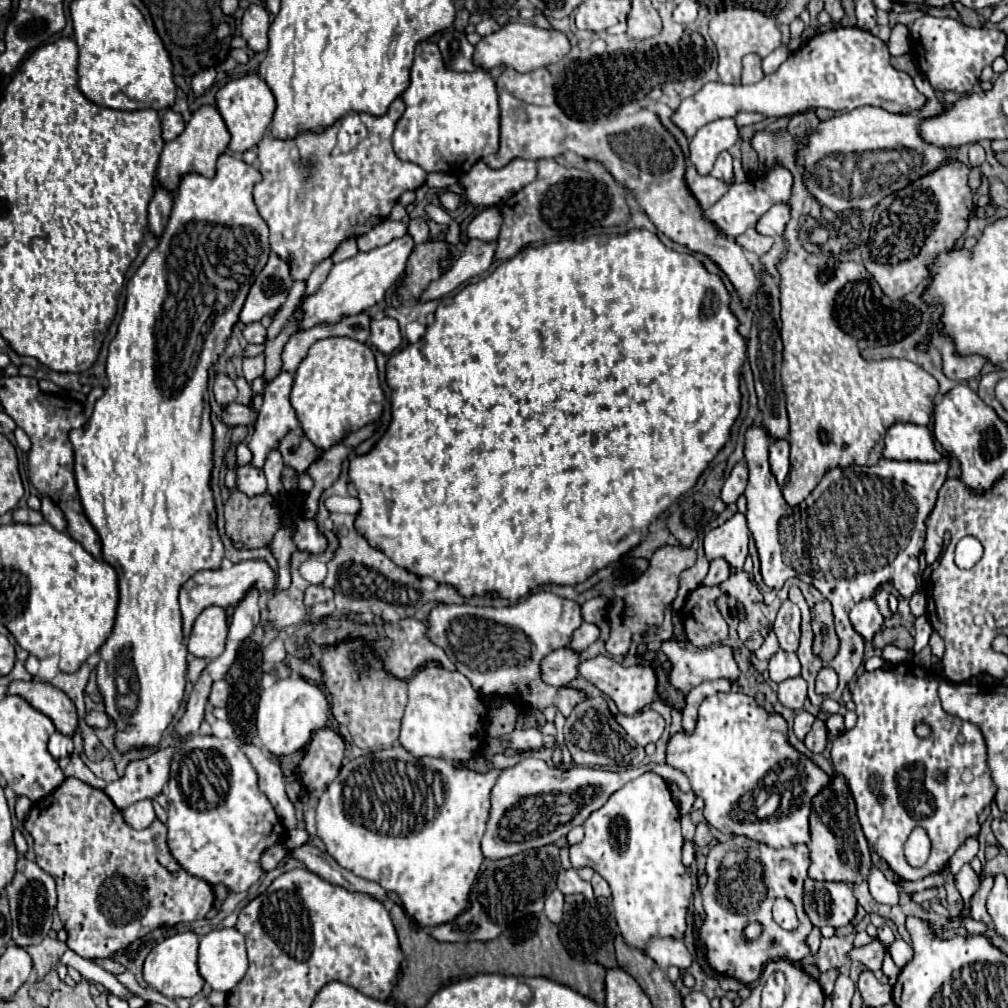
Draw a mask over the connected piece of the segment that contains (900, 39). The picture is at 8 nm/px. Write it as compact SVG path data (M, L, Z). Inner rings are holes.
M897 24L891 32L891 38L887 42L891 56L901 56L909 52L909 30L903 24Z

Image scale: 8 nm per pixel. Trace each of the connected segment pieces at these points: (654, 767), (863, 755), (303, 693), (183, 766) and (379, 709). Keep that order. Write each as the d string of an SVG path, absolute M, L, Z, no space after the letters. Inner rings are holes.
M525 758L521 760L519 764L503 770L495 782L495 786L491 788L491 808L489 808L489 818L487 818L487 830L481 838L481 852L483 852L483 858L485 860L501 860L501 858L507 858L507 856L513 856L513 854L519 854L519 852L525 852L529 848L541 848L541 846L547 846L547 844L553 844L555 840L559 840L561 836L567 836L571 828L583 824L589 814L593 810L599 810L613 792L617 792L619 788L623 788L629 780L645 774L645 772L655 772L663 778L669 778L673 782L679 784L679 788L683 792L689 792L691 786L689 786L689 780L673 770L671 766L667 764L645 764L645 766L637 766L637 768L631 768L631 770L623 770L623 772L611 772L611 770L601 770L601 768L579 768L579 766L573 766L569 770L559 770L559 768L549 768L543 760L537 760L537 758Z
M913 662L899 664L893 670L879 668L875 672L863 672L853 690L857 724L835 738L831 746L835 772L849 778L849 788L853 790L853 798L857 802L857 818L869 848L875 850L901 880L919 880L933 872L941 872L967 838L979 836L981 826L977 816L993 802L995 796L995 786L985 762L985 738L981 738L977 726L951 716L941 708L937 686L939 680L929 670L923 670ZM919 724L927 724L931 728L927 738L919 738L915 734L915 726ZM957 734L965 736L965 744L957 742ZM915 826L925 828L931 838L931 856L921 868L911 868L903 856L903 844Z
M293 674L285 680L277 680L273 686L265 688L257 706L257 734L261 744L275 756L287 756L301 750L313 736L315 730L325 728L329 718L329 702L325 692L313 684Z
M199 734L189 736L183 742L183 746L173 754L169 768L171 768L171 772L169 772L169 782L167 782L167 800L169 800L169 806L167 806L167 814L169 814L169 820L167 820L167 828L169 828L167 844L169 844L171 854L193 876L203 878L209 884L223 884L229 892L247 892L263 876L263 870L261 870L261 854L267 848L271 848L271 846L275 846L275 844L281 842L281 836L283 836L285 828L281 826L281 822L279 822L279 818L277 818L277 814L275 814L269 798L259 790L259 786L257 786L257 772L253 770L249 758L245 758L239 742L233 740L233 738L223 738L221 740L221 738L215 738L215 736L199 736Z
M347 640L341 646L327 648L323 650L323 660L319 660L323 668L323 680L325 688L331 694L331 712L335 720L351 732L353 742L359 748L375 748L375 746L391 746L399 738L399 728L401 728L401 718L405 712L407 704L407 684L399 678L393 678L383 672L383 662L365 646L361 640Z

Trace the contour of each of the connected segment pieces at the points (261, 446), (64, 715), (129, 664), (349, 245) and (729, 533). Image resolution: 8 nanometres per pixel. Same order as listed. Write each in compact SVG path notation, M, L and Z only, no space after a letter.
M281 372L269 386L265 386L263 408L257 418L255 432L249 438L249 448L253 452L253 464L263 466L263 460L271 448L277 448L279 440L293 430L299 422L295 410L289 402L289 392L293 386L293 374Z
M15 680L7 686L7 694L17 694L25 698L35 710L49 716L61 734L71 736L79 732L73 702L69 702L69 698L65 698L65 694L61 694L61 690L57 690L55 686L39 680Z
M229 154L219 156L215 178L205 178L201 174L187 174L185 178L181 178L179 190L173 200L171 218L167 222L163 236L159 238L157 248L147 256L147 260L141 264L141 268L127 282L125 310L123 310L123 316L121 316L121 322L117 328L117 336L109 344L109 356L107 356L109 388L97 400L89 422L79 430L69 432L69 440L71 440L73 452L75 452L75 478L77 478L79 500L81 500L83 512L101 538L103 560L109 562L117 570L117 576L119 576L119 608L117 608L113 634L99 648L101 662L97 666L97 686L103 696L105 714L115 724L115 746L121 754L127 754L135 748L159 746L165 728L173 722L173 718L183 702L185 684L187 684L187 648L183 644L183 624L181 624L177 596L179 596L181 586L191 576L195 576L199 570L217 570L223 560L223 544L221 544L221 538L219 538L217 526L215 526L215 504L213 504L213 492L209 486L209 478L211 478L211 470L213 470L213 462L211 462L213 428L209 422L211 406L209 406L209 392L207 392L207 380L209 380L207 372L209 372L209 366L223 352L225 342L231 336L231 330L241 312L241 306L249 294L249 288L255 282L257 274L267 264L267 258L271 252L269 250L269 228L265 226L265 220L259 216L257 206L253 202L253 186L259 180L261 180L261 174L253 166L245 164L241 158L233 158Z
M351 238L349 242L343 242L343 244L339 246L337 254L333 254L333 256L331 256L331 260L333 260L333 264L337 264L337 262L341 262L341 260L347 260L347 258L355 256L357 252L359 252L359 248L357 248L357 242Z
M737 512L731 520L727 520L723 524L723 536L719 534L719 540L721 538L723 538L723 548L721 542L717 542L715 558L725 558L731 564L731 570L743 568L747 558L747 542L749 542L749 528L745 516Z

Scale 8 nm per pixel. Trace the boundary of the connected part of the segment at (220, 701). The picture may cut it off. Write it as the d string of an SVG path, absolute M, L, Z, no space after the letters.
M221 680L211 686L211 696L209 696L207 704L211 708L221 708L221 706L227 706L227 698L229 698L229 686L225 680Z

